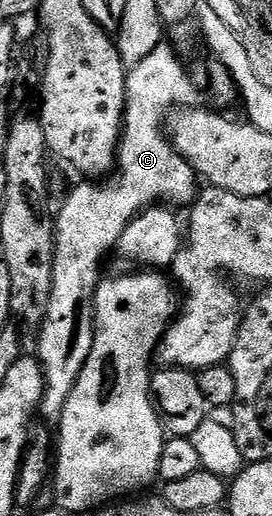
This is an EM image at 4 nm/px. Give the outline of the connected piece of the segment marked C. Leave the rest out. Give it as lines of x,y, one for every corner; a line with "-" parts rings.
163,40
152,53
138,58
135,66
129,67
126,117
122,140
118,144
116,169
101,184
83,181
83,186
76,187
63,200
62,207
57,207
52,292
46,315
37,331
36,351
44,376
40,418
47,427
57,427
62,421
64,404
68,404
68,396
72,396
72,388
76,388
76,380
92,352
94,294
104,278
104,274
98,271
102,257
117,247
130,221
143,210
158,203
174,208
185,207
198,197
200,179
180,156
164,129
175,107
197,103
194,101
198,98
198,90
181,61
183,59
173,45

